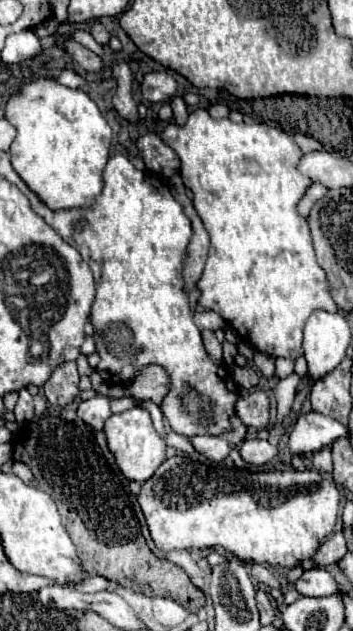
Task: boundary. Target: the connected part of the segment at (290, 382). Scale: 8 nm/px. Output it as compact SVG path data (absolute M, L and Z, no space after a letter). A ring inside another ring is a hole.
M293 373L293 375L289 375L289 377L285 377L285 379L281 379L277 383L277 387L275 387L275 399L277 402L276 427L281 426L283 418L289 415L293 405L293 397L295 397L295 389L297 389L299 381L301 381L301 377L297 373Z

